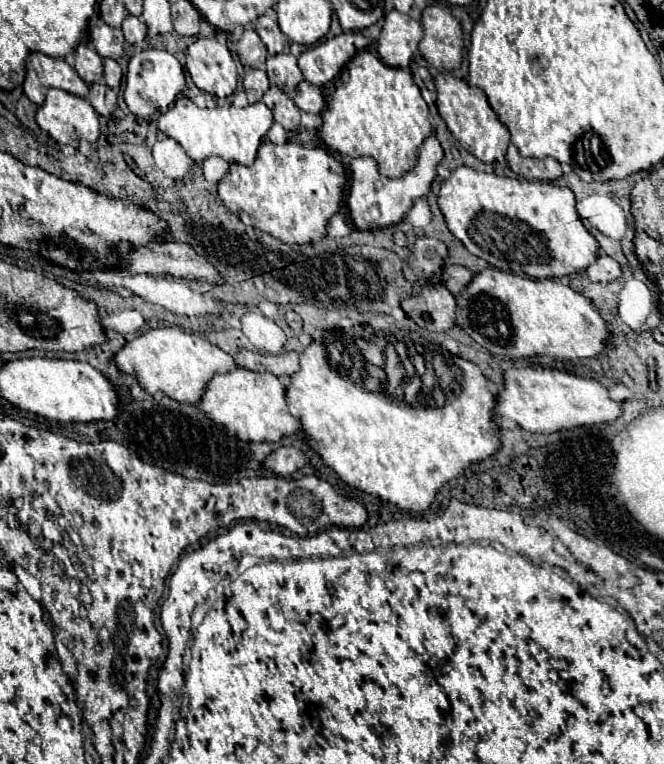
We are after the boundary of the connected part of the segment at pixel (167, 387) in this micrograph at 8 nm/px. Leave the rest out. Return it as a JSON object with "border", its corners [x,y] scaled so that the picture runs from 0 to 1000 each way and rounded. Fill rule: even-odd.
{"border":[[[270,428],[227,431],[203,441],[182,459],[176,459],[170,475],[185,488],[203,491],[221,514],[245,512],[258,522],[288,530],[297,530],[303,525],[303,517],[309,514],[309,507],[315,504],[321,491],[342,488],[357,480],[354,470],[345,462],[315,449],[306,438],[282,436]]]}

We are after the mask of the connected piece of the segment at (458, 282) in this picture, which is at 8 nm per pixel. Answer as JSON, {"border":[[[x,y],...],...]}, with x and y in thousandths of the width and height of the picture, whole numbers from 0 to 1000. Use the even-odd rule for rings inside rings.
{"border":[[[670,347],[664,355],[664,368],[682,386],[691,386],[700,378],[700,373],[709,368],[709,363],[712,357],[691,347]]]}

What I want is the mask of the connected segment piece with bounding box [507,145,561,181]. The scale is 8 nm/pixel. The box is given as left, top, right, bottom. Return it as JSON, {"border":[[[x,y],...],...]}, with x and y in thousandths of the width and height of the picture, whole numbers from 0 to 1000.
{"border":[[[767,190],[764,195],[764,213],[776,229],[785,229],[797,237],[833,237],[845,232],[845,216],[842,211],[824,205],[824,208],[794,208],[785,205],[776,190]]]}

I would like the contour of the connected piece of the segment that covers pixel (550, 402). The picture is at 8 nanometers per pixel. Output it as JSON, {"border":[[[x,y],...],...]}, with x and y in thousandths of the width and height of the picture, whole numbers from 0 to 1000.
{"border":[[[770,480],[761,486],[761,512],[748,517],[745,543],[755,548],[779,551],[791,564],[800,567],[836,567],[845,562],[875,556],[905,556],[932,548],[938,527],[917,520],[914,504],[899,496],[869,493],[842,483],[818,480]]]}

